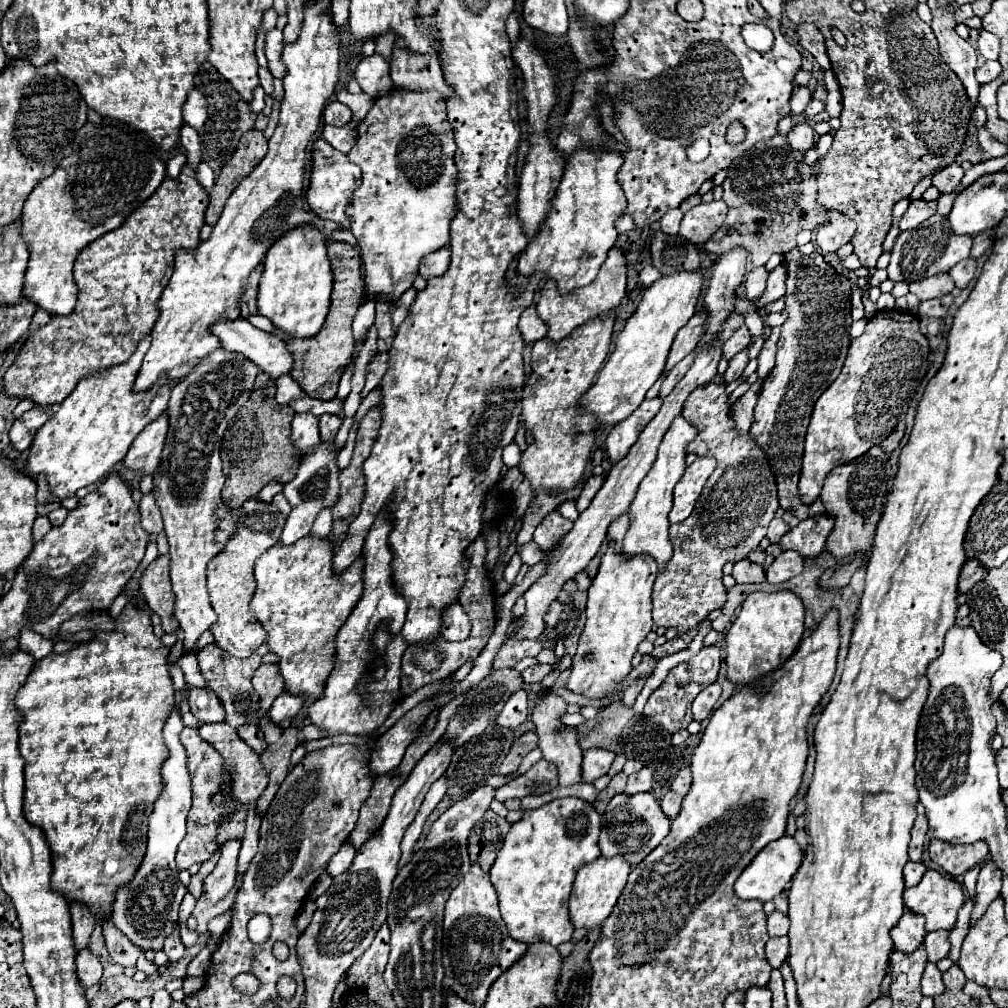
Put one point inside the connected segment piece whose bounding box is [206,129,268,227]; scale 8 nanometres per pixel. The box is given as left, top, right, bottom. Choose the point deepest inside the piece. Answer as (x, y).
(253, 146)

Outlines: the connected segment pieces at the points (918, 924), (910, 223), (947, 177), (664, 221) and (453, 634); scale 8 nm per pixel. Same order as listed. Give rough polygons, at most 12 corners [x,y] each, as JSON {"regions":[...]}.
{"regions":[[[906,911],[890,931],[894,949],[914,953],[926,937],[924,917]],[[910,201],[900,229],[914,229],[936,213],[936,201]],[[948,165],[932,177],[932,185],[940,193],[958,191],[964,169]],[[672,209],[660,219],[662,231],[668,235],[678,233],[682,213]],[[458,601],[442,613],[446,641],[464,641],[472,631]]]}

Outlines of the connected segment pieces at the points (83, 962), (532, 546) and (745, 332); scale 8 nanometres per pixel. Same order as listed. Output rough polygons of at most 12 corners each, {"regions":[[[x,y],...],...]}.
{"regions":[[[90,949],[78,951],[80,983],[90,987],[102,977],[102,963]],[[534,541],[518,545],[522,563],[536,565],[544,557]],[[745,325],[724,343],[724,357],[734,357],[748,346],[751,336]]]}

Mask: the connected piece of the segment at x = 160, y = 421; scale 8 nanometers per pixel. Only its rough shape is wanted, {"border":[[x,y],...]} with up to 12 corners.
{"border":[[168,411],[136,437],[124,465],[142,475],[160,463]]}

